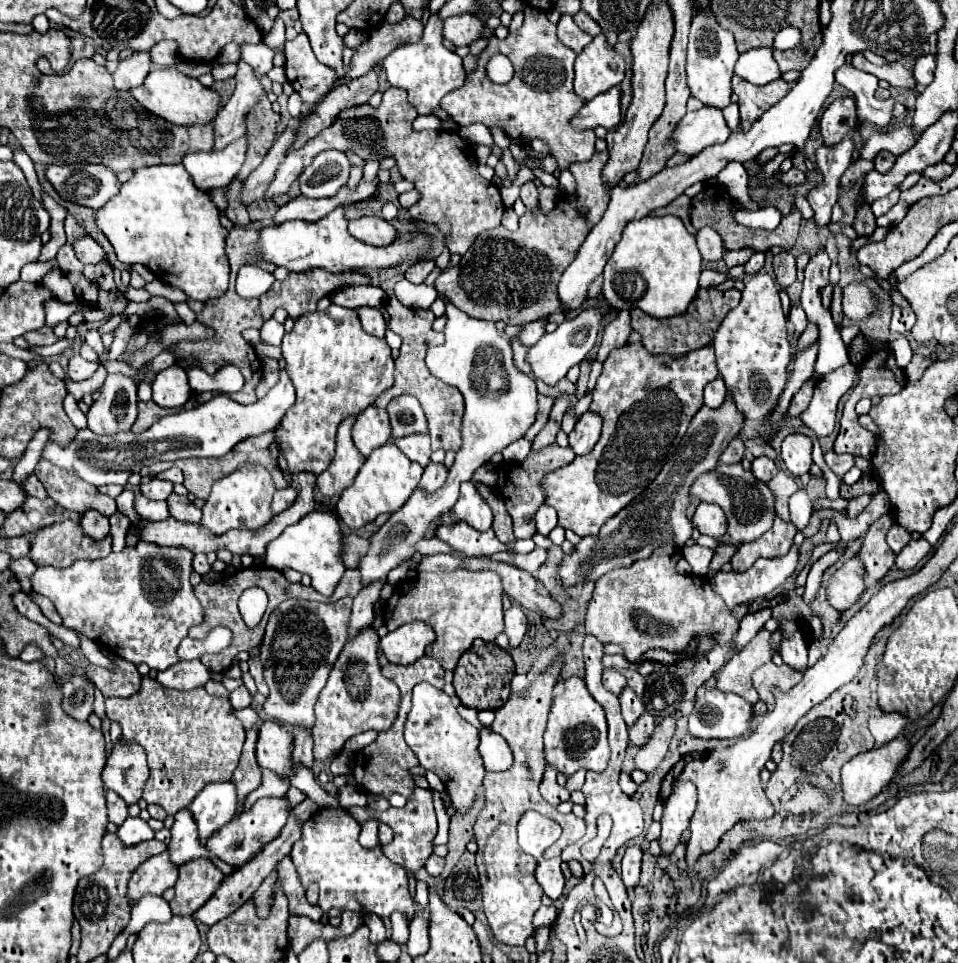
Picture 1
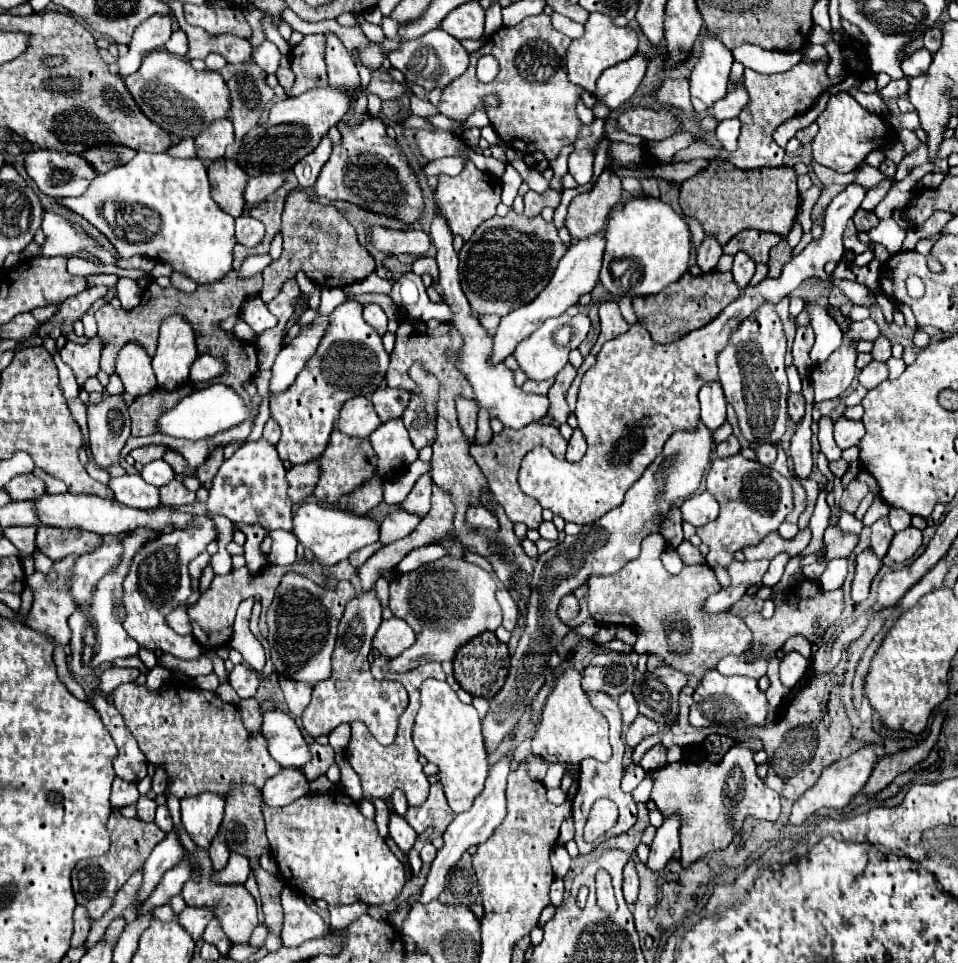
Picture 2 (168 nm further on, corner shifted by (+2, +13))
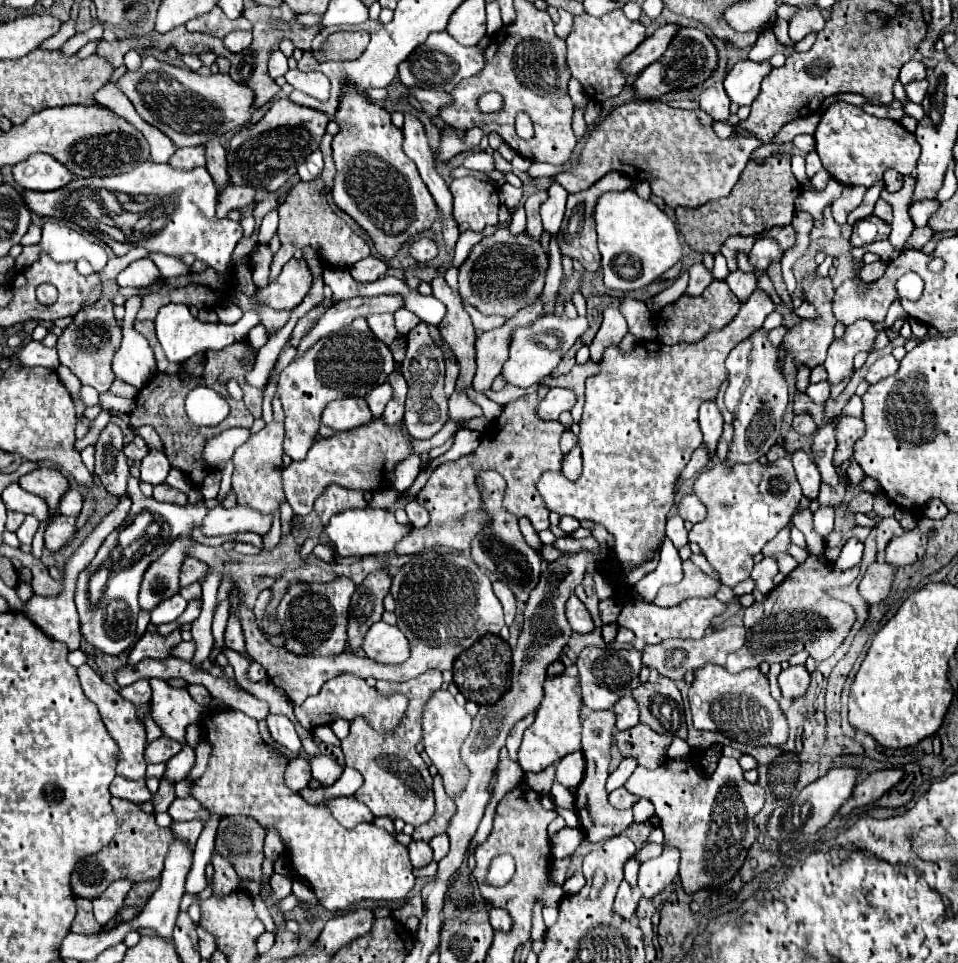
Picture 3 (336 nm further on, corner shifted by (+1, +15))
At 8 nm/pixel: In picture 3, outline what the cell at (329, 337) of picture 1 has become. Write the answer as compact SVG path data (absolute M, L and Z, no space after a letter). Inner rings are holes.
M364 318L354 320L348 328L326 336L318 346L314 344L308 352L296 356L278 378L278 394L286 412L284 452L292 460L302 460L314 444L326 402L348 396L366 396L370 390L388 380L394 366L396 362L390 348L372 334Z

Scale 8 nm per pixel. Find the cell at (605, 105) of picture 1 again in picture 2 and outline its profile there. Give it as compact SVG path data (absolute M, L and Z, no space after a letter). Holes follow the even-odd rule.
M635 54L633 58L605 70L597 80L597 88L593 92L597 102L605 104L611 112L617 110L633 96L633 92L637 90L637 86L645 76L645 68L647 68L647 60Z

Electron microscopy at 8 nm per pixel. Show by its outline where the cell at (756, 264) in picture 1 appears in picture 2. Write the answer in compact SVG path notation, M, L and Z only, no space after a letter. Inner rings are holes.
M739 252L739 254L735 256L733 268L731 268L731 274L733 274L735 282L739 284L739 288L745 288L745 286L747 286L747 282L749 282L751 276L753 276L753 272L755 272L755 262L753 262L753 258L749 258L749 254L745 254L745 252Z

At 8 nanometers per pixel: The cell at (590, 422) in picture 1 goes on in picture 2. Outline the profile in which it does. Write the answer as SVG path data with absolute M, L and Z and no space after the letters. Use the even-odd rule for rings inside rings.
M579 428L573 430L573 436L569 440L569 448L567 448L567 460L581 460L581 456L585 454L587 450L587 442L585 442L585 436Z

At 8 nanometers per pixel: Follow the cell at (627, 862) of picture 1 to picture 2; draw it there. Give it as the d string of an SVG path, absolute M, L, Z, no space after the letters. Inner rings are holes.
M629 860L623 868L623 896L629 904L633 904L637 900L637 892L639 892L639 876L635 870L635 862Z

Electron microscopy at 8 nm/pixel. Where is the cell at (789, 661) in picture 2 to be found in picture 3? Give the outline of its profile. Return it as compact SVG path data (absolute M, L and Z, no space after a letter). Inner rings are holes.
M790 666L788 670L782 670L782 674L778 676L778 686L784 698L802 698L810 686L810 674L804 666Z

